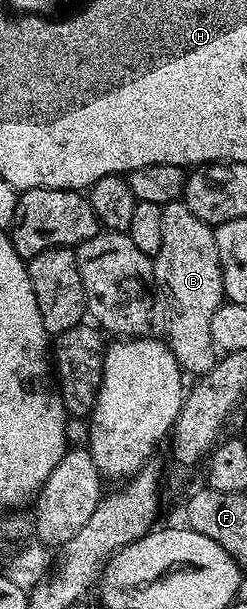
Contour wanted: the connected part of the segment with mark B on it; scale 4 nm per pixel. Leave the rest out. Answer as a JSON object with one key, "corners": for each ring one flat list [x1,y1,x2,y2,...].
{"corners":[[184,201,166,203,161,209,161,216,163,241,159,245,159,253,153,259,153,283,159,298,160,310,161,307,163,309,163,327,167,333,165,339,182,371,200,377,207,374,216,363,217,350,211,337,211,319,215,309,219,309,221,304,226,302,219,248,215,245,213,228,199,221,199,217,195,217,195,213,187,209]]}

